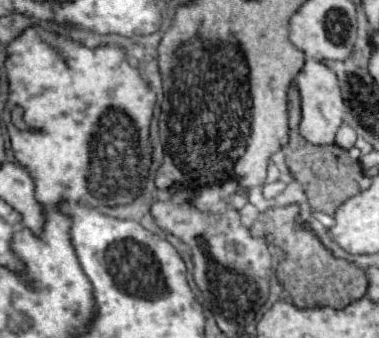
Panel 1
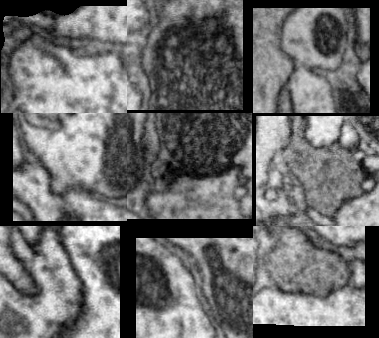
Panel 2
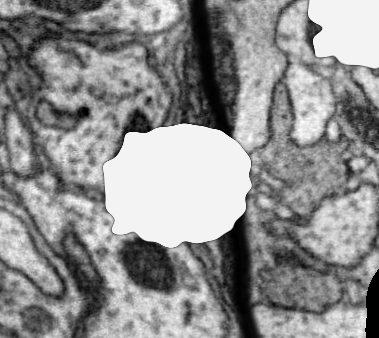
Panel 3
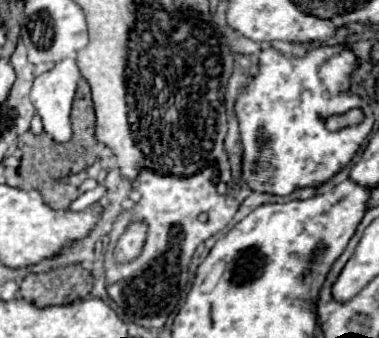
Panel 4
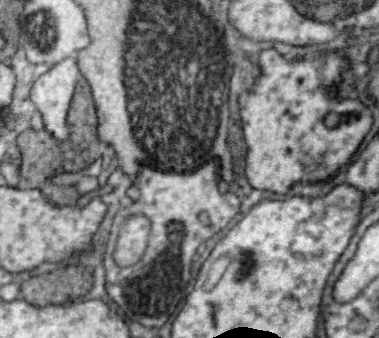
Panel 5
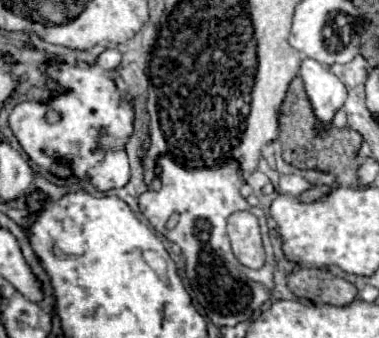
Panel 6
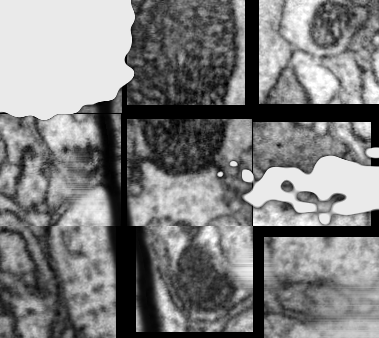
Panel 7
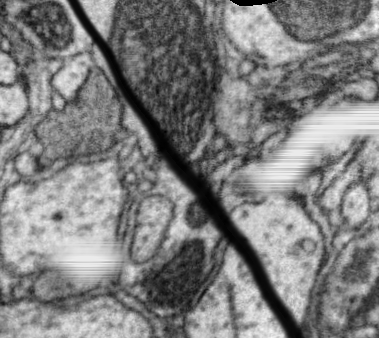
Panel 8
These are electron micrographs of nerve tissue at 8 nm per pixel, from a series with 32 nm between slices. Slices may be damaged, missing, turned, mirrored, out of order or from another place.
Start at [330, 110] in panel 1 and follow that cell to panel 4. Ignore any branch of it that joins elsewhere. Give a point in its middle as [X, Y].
[51, 94]

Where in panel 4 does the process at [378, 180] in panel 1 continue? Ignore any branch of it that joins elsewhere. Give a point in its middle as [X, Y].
[23, 231]

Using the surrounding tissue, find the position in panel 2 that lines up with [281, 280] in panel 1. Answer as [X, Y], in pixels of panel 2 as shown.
[267, 268]

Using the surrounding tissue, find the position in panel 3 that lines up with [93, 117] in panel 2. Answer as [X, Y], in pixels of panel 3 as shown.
[104, 117]

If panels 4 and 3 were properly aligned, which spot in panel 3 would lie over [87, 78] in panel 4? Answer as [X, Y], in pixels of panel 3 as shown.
[276, 81]

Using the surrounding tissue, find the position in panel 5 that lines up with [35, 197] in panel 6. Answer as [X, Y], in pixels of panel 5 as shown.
[343, 197]

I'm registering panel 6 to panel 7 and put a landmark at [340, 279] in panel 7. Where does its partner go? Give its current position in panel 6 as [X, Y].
[345, 267]

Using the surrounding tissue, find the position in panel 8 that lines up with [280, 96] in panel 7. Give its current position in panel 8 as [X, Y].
[104, 95]

